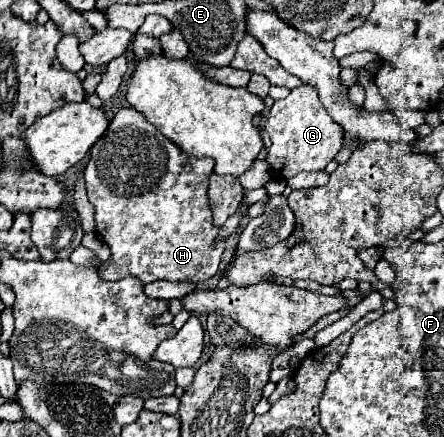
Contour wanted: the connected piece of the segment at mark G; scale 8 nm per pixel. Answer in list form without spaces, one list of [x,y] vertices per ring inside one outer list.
[[[302,84],[290,90],[284,100],[276,100],[270,108],[264,130],[270,134],[272,140],[266,162],[282,178],[292,178],[302,170],[324,170],[326,164],[334,160],[334,156],[340,152],[344,142],[344,128],[328,116],[318,100],[318,90],[310,84]]]

